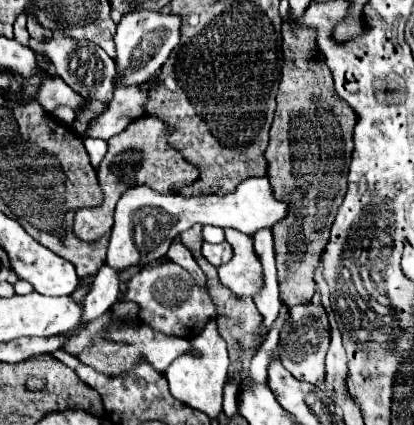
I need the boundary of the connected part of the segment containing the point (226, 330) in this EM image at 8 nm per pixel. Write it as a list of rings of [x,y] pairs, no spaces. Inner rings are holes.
[[[194,225],[190,227],[188,231],[184,231],[180,235],[180,241],[192,251],[192,257],[194,261],[200,265],[200,269],[204,271],[206,275],[206,285],[208,285],[208,293],[212,295],[212,301],[216,303],[218,307],[218,331],[220,335],[224,337],[224,341],[228,343],[228,353],[230,353],[230,369],[228,369],[228,383],[236,383],[238,385],[238,393],[242,391],[242,387],[246,385],[252,385],[252,379],[248,375],[248,367],[250,367],[250,361],[252,357],[256,355],[256,335],[258,335],[258,327],[262,323],[262,315],[260,311],[256,309],[254,301],[252,299],[238,299],[236,295],[232,295],[232,291],[228,291],[228,287],[224,287],[220,283],[220,279],[216,279],[216,269],[212,265],[208,265],[206,259],[202,259],[200,255],[200,245],[202,245],[202,225]],[[236,361],[242,361],[242,369],[236,371],[234,369],[234,363]]]

